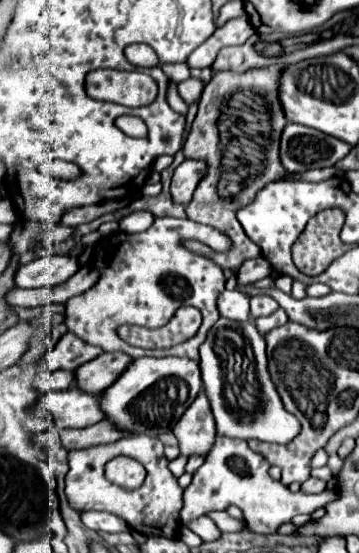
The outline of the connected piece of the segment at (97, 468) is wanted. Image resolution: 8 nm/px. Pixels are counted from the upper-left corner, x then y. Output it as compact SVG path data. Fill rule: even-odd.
M135 435L121 439L119 443L109 443L109 445L97 445L97 447L87 447L87 449L75 449L69 453L69 473L65 477L65 493L73 509L85 511L85 509L99 509L99 511L109 511L121 519L127 521L127 525L139 533L159 533L163 537L177 537L177 531L181 529L181 519L179 511L183 507L183 489L179 487L177 479L167 467L167 457L163 453L163 443L157 437L145 437L145 435ZM127 455L139 461L147 477L141 487L127 491L119 485L113 485L105 479L103 467L107 461L113 457Z

